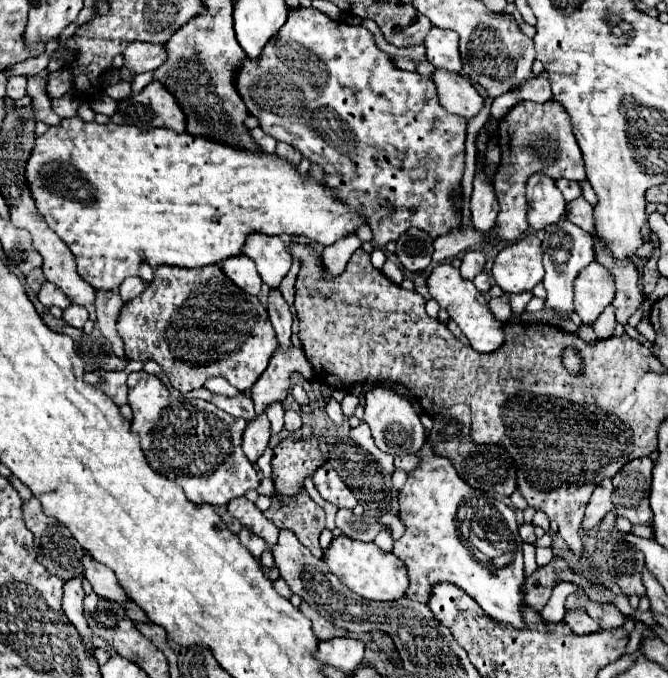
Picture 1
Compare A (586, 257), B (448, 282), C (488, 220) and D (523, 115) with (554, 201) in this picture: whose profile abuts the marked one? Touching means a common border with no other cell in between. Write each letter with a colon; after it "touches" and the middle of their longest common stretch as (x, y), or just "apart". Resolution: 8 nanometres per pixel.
A: touches (554, 222)
B: apart
C: apart
D: touches (525, 191)

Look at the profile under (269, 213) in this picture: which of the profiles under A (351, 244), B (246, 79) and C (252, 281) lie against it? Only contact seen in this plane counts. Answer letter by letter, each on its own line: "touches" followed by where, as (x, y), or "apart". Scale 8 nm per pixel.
A: touches (340, 238)
B: touches (345, 201)
C: touches (230, 256)

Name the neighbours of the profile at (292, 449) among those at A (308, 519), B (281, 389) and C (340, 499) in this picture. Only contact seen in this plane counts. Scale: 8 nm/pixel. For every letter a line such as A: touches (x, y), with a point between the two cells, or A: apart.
A: touches (289, 496)
B: apart
C: touches (319, 467)

